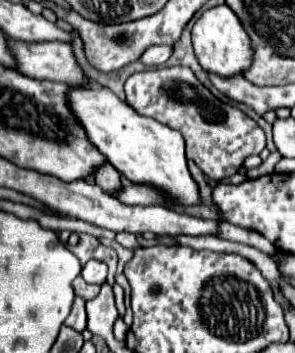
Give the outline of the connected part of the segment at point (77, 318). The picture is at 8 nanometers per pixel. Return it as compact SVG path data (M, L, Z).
M76 297L72 311L68 315L68 319L64 321L68 327L74 327L76 331L84 331L86 329L86 311L84 311L84 299Z

